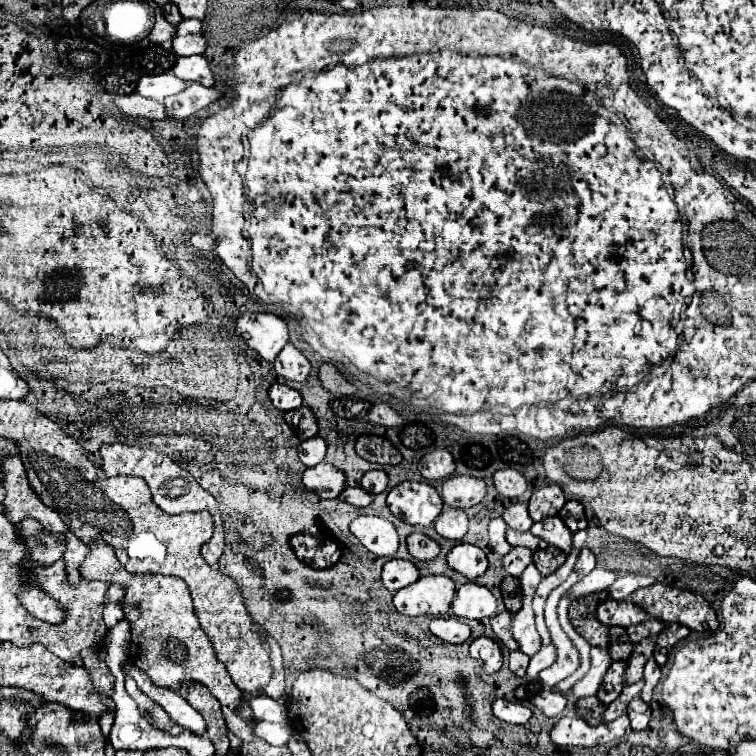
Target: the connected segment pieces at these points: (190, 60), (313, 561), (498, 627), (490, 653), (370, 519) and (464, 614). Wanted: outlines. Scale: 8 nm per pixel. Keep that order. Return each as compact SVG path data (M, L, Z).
M190 55L190 57L178 57L176 65L172 67L174 75L184 81L194 81L204 87L214 87L214 75L210 69L210 63L204 55Z
M296 535L292 539L294 551L298 559L314 569L326 569L336 565L340 559L340 545L332 537L312 537L312 535Z
M502 611L498 613L496 617L492 617L490 625L492 625L492 631L498 635L498 639L512 651L512 649L518 649L518 641L514 639L512 631L510 631L510 623L512 623L512 613L510 611Z
M478 637L478 639L474 639L470 643L470 655L472 655L472 659L482 661L482 665L484 665L484 669L488 673L500 671L500 667L502 667L502 649L490 637Z
M360 515L352 521L350 531L360 539L360 543L380 557L392 557L398 551L396 527L374 515Z
M468 581L456 591L452 611L460 619L488 619L496 613L496 597L490 589Z

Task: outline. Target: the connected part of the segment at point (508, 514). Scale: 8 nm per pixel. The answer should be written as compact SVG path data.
M512 503L506 511L504 511L504 515L502 515L502 519L506 521L506 525L510 527L510 529L516 529L516 531L530 531L530 527L532 527L532 519L530 519L530 515L528 515L528 503Z

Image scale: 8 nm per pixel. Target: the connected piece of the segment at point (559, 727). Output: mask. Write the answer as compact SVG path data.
M626 715L618 717L612 723L600 723L598 727L588 725L582 717L560 717L556 721L550 737L560 747L594 747L594 745L604 745L604 743L610 743L610 741L620 741L626 729L628 729L628 717Z

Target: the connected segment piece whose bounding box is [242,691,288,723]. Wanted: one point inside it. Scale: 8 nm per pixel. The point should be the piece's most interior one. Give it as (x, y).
(264, 708)

